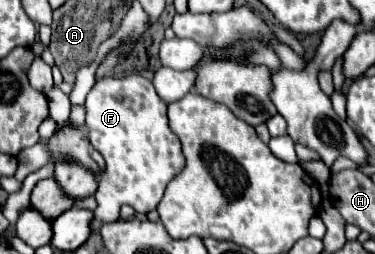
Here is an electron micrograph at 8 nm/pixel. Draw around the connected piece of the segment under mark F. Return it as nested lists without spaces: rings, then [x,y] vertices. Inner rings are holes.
[[[130,74],[120,78],[106,76],[98,80],[90,90],[84,106],[86,106],[86,126],[90,130],[90,142],[106,160],[106,172],[100,178],[96,190],[98,208],[94,210],[94,216],[102,222],[118,220],[118,212],[122,204],[132,206],[138,214],[144,216],[156,210],[160,198],[164,196],[168,180],[176,178],[176,174],[184,170],[184,154],[180,150],[180,140],[168,126],[166,102],[156,94],[150,80],[146,80],[140,74]]]

